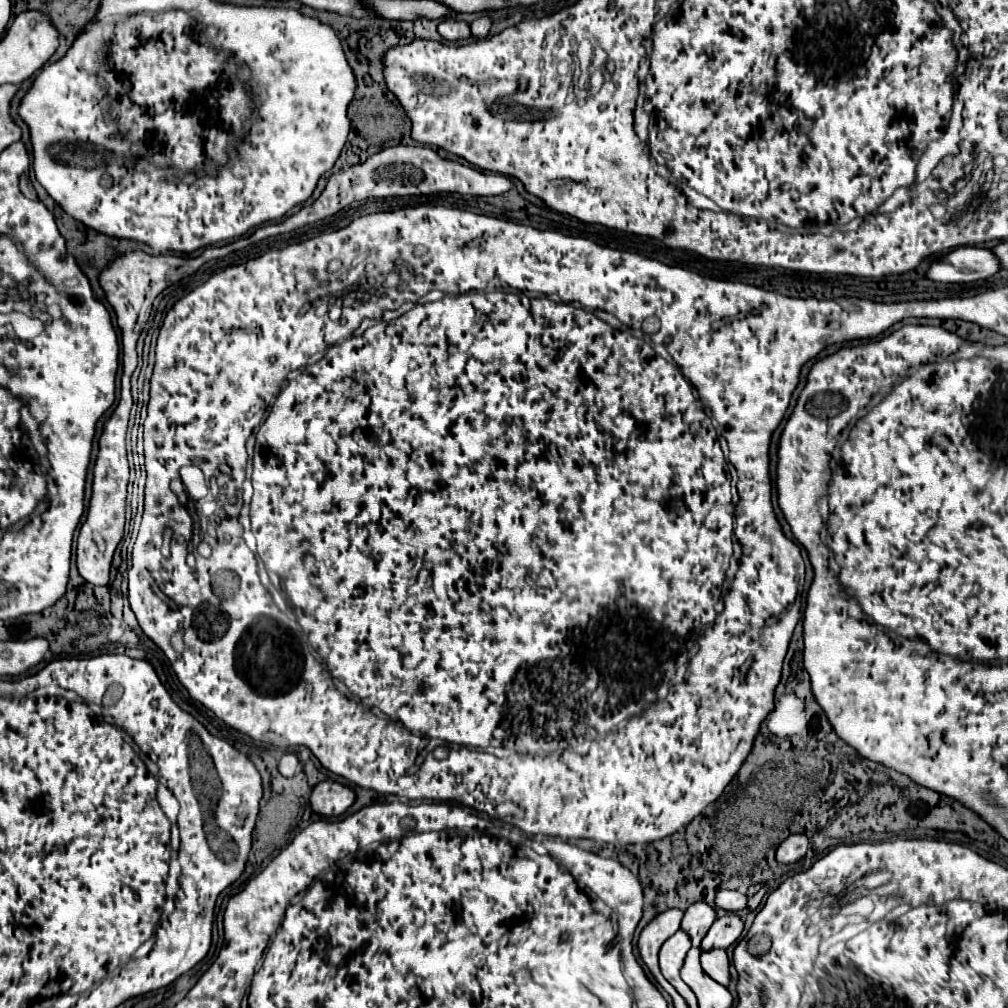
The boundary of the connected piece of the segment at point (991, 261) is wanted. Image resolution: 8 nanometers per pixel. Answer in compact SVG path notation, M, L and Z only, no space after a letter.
M957 247L935 261L927 277L939 283L973 283L993 277L1001 271L999 257L985 247Z

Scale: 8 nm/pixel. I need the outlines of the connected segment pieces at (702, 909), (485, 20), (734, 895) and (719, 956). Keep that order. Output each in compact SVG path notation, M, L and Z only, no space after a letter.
M695 903L695 905L689 906L689 909L685 911L681 927L691 937L693 945L701 947L701 941L707 935L709 927L713 925L715 919L717 919L715 907L707 905L707 903Z
M477 17L473 23L471 23L471 33L475 37L487 37L489 35L489 29L491 29L491 17Z
M719 891L719 895L715 897L715 905L725 909L725 911L741 911L747 907L747 895L739 893L739 891Z
M723 949L701 951L701 967L717 983L721 983L725 987L729 985L729 959Z

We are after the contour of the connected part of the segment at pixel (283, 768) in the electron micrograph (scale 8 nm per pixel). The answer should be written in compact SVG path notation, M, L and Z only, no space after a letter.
M285 753L279 761L279 771L283 777L293 777L299 769L299 759L295 753Z

